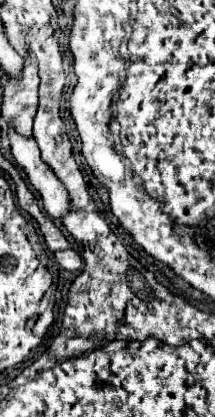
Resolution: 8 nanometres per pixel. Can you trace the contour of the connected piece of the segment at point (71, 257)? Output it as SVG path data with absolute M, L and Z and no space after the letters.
M72 248L64 251L58 251L54 255L60 268L66 268L66 270L70 270L70 272L79 271L83 266L81 255Z

